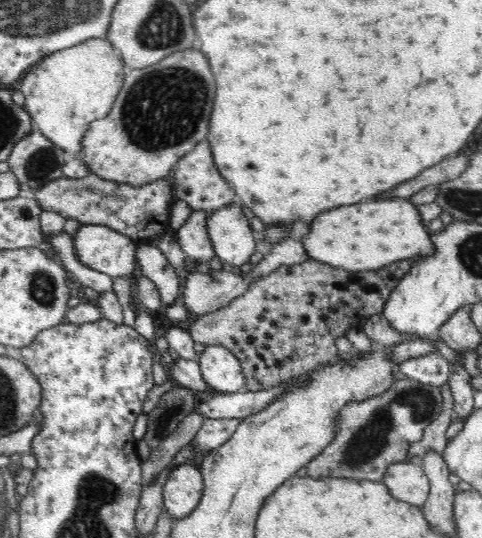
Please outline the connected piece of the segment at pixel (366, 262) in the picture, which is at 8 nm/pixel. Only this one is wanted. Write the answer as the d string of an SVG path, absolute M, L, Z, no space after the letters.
M387 199L361 203L357 207L339 207L323 215L316 215L312 225L301 228L294 237L299 237L303 251L313 260L351 271L377 271L397 261L411 261L412 258L431 254L435 244L431 244L427 229L415 204L405 199Z

